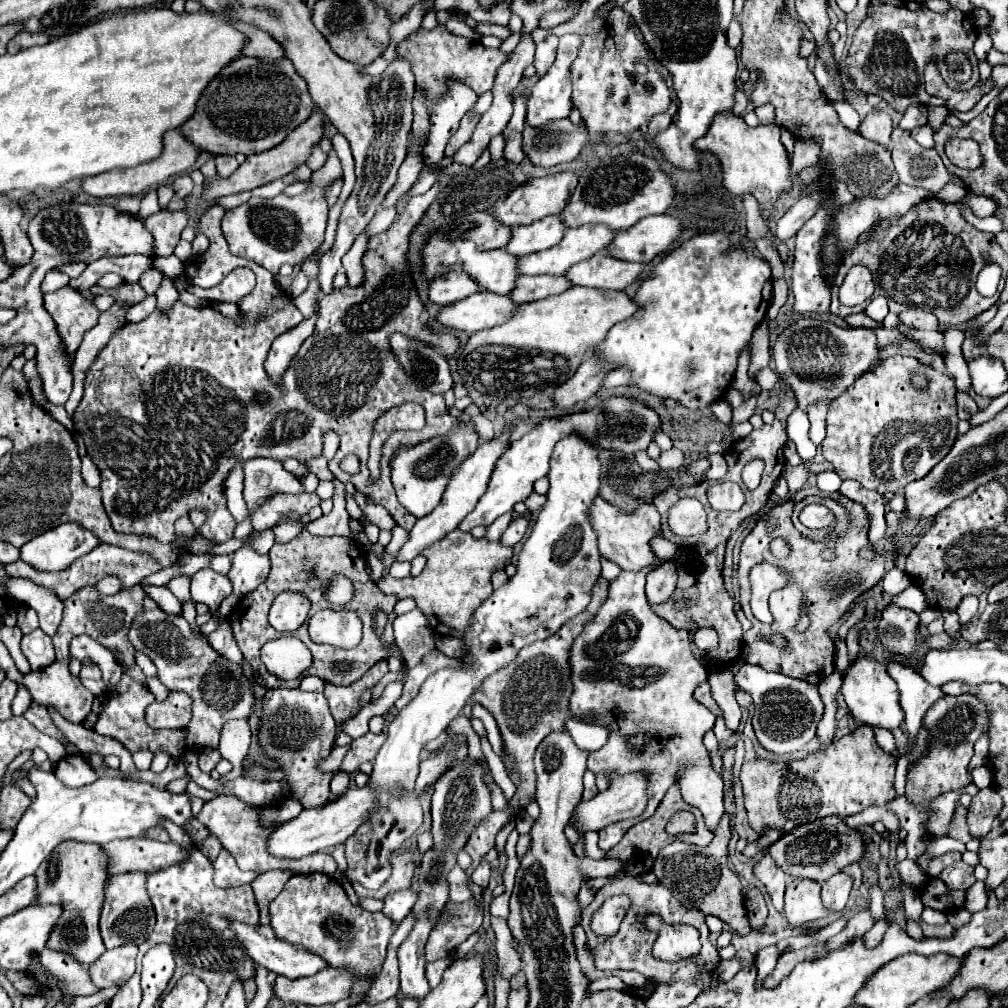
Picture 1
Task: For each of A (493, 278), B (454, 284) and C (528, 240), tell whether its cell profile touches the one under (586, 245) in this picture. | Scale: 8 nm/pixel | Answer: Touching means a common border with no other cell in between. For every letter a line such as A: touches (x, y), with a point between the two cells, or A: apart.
A: touches (516, 266)
B: apart
C: touches (548, 247)

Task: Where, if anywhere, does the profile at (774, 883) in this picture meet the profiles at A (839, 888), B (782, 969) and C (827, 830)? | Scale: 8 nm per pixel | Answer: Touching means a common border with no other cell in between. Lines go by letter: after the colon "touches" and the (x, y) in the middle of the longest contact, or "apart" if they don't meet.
A: apart
B: apart
C: touches (777, 864)

